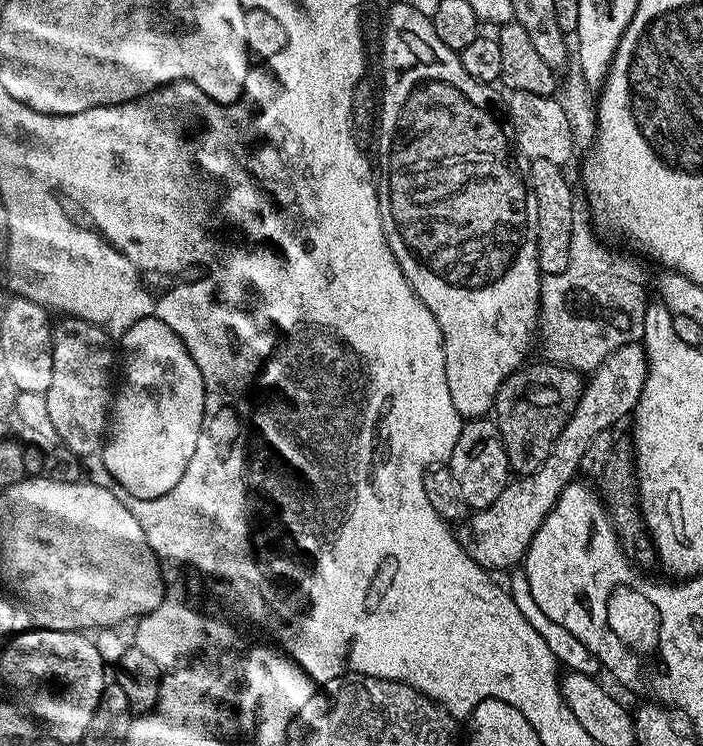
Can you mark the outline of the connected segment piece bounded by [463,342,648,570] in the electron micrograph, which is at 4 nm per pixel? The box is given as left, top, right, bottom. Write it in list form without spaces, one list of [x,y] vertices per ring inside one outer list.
[[[643,343],[622,346],[600,361],[600,365],[587,377],[578,406],[574,414],[570,414],[562,434],[558,434],[552,444],[543,466],[533,476],[513,479],[489,508],[481,508],[471,513],[466,524],[468,540],[465,539],[463,545],[464,551],[470,558],[474,558],[477,566],[485,570],[512,570],[523,561],[534,534],[538,534],[542,522],[552,513],[562,490],[577,479],[582,454],[586,454],[590,442],[594,442],[598,434],[615,429],[615,424],[627,412],[628,415],[635,413],[636,403],[642,394],[642,388],[646,386],[647,377],[648,356],[644,352]]]

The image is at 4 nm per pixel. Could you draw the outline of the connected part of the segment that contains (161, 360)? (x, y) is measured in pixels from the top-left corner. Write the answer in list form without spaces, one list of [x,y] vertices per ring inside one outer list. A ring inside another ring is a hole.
[[[153,316],[134,322],[134,326],[130,326],[130,330],[126,330],[124,335],[119,337],[118,348],[122,353],[122,364],[124,360],[124,381],[121,384],[119,381],[114,392],[114,403],[110,408],[110,435],[102,448],[104,465],[106,470],[110,470],[110,474],[118,482],[118,486],[125,488],[134,499],[149,500],[150,498],[158,498],[162,494],[174,490],[174,486],[178,486],[178,478],[182,478],[182,474],[186,474],[186,466],[190,466],[190,458],[194,458],[194,450],[198,446],[198,434],[202,430],[202,422],[204,421],[204,383],[202,382],[202,374],[198,370],[194,358],[186,350],[182,338],[178,338],[178,334],[174,334],[174,330],[170,330],[170,326],[166,326],[166,322],[162,322]]]

